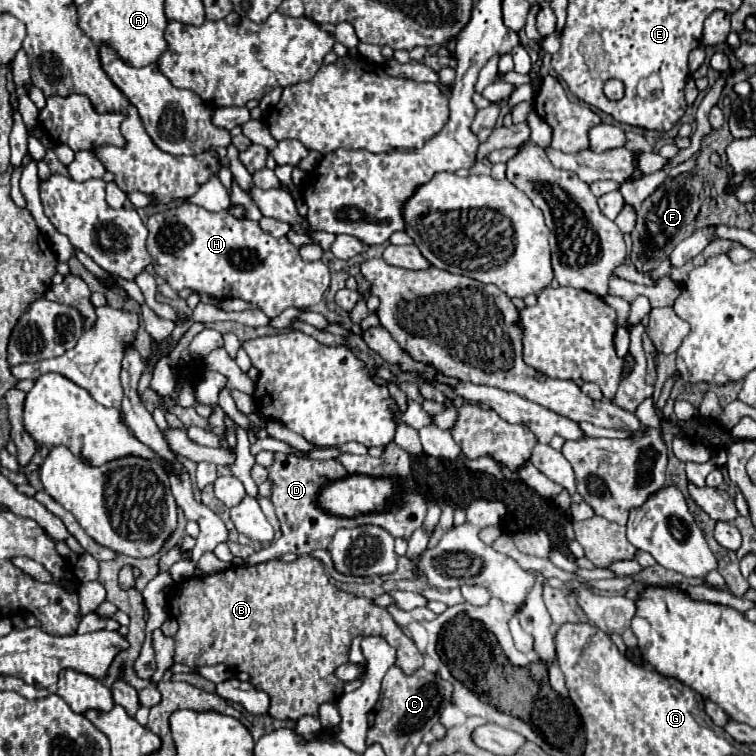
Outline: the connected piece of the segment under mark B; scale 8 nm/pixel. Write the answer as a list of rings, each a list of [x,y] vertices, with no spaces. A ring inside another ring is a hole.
[[[302,555],[292,563],[266,561],[260,565],[238,565],[216,575],[192,577],[180,585],[180,595],[174,595],[174,619],[178,621],[178,633],[174,637],[176,651],[174,661],[184,665],[218,665],[224,663],[232,671],[246,671],[250,683],[270,695],[268,715],[274,719],[300,719],[304,715],[318,715],[318,703],[336,701],[342,695],[344,683],[334,675],[334,669],[348,661],[348,649],[356,635],[382,635],[392,647],[396,647],[396,665],[408,675],[422,667],[422,653],[416,649],[390,613],[376,607],[366,597],[350,595],[332,585],[318,559]],[[278,591],[302,591],[306,595],[292,595],[302,599],[284,599],[278,605]]]

